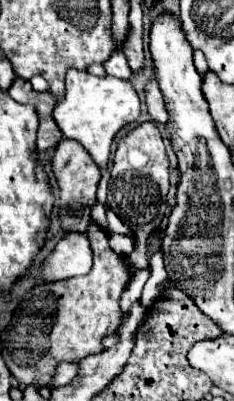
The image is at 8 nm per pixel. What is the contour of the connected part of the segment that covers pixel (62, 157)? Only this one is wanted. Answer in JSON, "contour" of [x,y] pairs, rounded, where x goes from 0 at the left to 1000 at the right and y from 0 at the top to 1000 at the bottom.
{"contour":[[[261,349],[235,369],[226,384],[226,434],[252,464],[252,489],[261,489],[261,519],[252,519],[252,549],[261,549],[261,569],[295,584],[295,579],[363,579],[372,559],[389,549],[380,539],[380,519],[389,509],[406,509],[406,479],[415,479],[415,459],[432,449],[432,429],[423,414],[406,414],[389,404],[389,389],[338,364],[338,354],[303,354],[303,349]]]}

